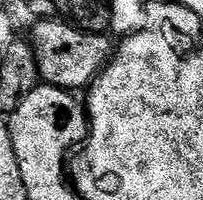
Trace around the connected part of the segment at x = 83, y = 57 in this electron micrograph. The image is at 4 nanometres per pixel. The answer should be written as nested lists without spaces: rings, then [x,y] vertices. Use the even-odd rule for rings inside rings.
[[[39,20],[35,26],[33,57],[39,65],[40,79],[46,85],[62,90],[86,91],[111,60],[113,42],[109,39],[107,34],[90,34],[88,30],[78,30],[67,22]]]

